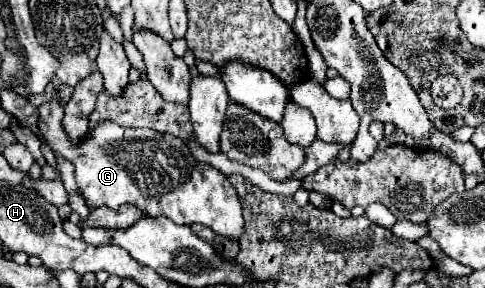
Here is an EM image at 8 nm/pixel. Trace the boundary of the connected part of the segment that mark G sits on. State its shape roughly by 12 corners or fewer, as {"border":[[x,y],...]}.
{"border":[[58,90],[38,132],[90,210],[132,204],[224,238],[236,190],[180,138],[104,120],[72,144]]}

